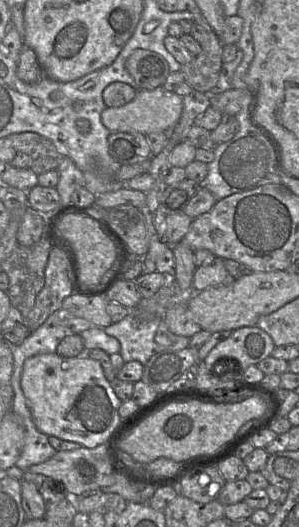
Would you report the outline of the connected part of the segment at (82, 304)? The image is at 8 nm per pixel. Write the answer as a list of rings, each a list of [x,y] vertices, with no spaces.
[[[72,293],[66,297],[61,306],[65,316],[82,318],[94,327],[105,328],[113,322],[107,313],[107,297],[86,297]]]

